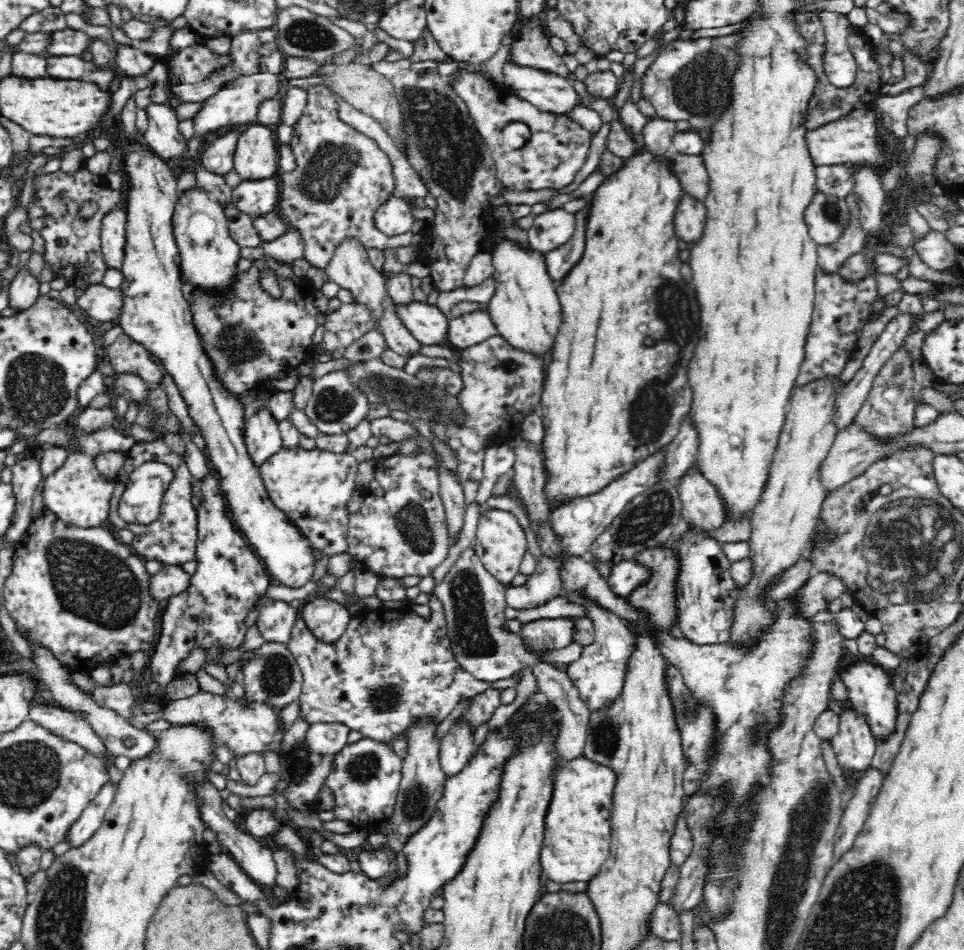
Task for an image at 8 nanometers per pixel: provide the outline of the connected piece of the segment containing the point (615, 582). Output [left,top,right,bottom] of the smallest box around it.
[608,559,656,598]

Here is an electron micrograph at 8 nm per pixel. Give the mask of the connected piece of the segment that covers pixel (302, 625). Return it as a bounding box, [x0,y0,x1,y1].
[287,596,494,744]

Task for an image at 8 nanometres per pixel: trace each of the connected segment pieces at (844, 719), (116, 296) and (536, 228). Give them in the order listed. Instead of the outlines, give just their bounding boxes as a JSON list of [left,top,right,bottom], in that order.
[[830,710,878,772],[75,283,124,322],[527,208,575,253]]

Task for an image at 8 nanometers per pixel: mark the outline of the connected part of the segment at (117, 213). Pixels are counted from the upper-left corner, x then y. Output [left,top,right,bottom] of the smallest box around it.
[101,210,128,270]

